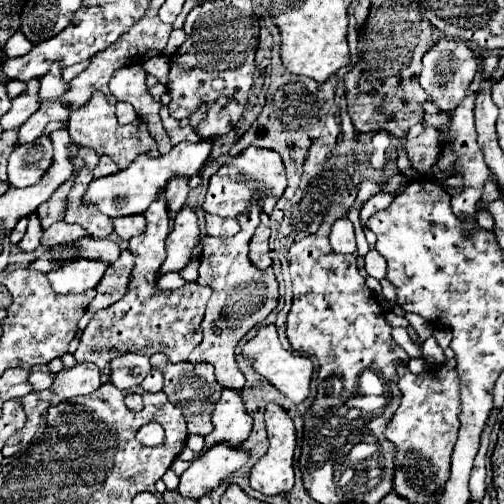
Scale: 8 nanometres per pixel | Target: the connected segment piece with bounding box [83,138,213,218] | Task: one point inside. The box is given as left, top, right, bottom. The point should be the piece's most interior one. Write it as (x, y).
(130, 191)

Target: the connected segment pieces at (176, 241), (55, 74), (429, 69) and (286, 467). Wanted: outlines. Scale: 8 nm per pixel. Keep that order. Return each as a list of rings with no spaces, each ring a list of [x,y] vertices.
[[[183,208],[177,214],[179,216],[173,218],[175,226],[167,236],[167,258],[159,268],[157,276],[163,276],[167,272],[181,272],[185,264],[189,264],[193,246],[199,242],[199,226],[195,212],[191,208]]]
[[[59,60],[51,62],[51,68],[47,76],[39,78],[39,102],[51,100],[51,98],[63,98],[69,92],[69,84],[63,80],[63,66]]]
[[[441,38],[425,56],[423,56],[423,70],[421,70],[421,88],[429,94],[429,100],[437,104],[441,112],[453,112],[455,106],[465,98],[467,86],[473,80],[477,70],[473,52],[461,42],[451,38]]]
[[[271,402],[267,404],[265,410],[265,424],[267,424],[267,434],[269,434],[269,450],[267,454],[251,468],[251,488],[259,490],[265,496],[275,496],[275,494],[283,494],[289,492],[293,488],[295,482],[295,472],[293,472],[293,454],[295,454],[295,446],[297,446],[297,436],[295,436],[295,424],[293,418],[287,414],[285,408],[281,408],[279,404]]]

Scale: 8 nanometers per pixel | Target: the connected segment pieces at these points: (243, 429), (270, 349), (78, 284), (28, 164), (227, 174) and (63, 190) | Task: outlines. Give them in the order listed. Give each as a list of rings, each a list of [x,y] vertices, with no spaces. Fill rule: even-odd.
[[[223,388],[221,400],[215,404],[213,410],[213,426],[215,430],[205,436],[205,448],[211,448],[217,442],[227,440],[233,446],[239,446],[247,440],[253,418],[247,414],[241,390]]]
[[[267,324],[261,326],[255,334],[255,338],[251,338],[245,346],[243,346],[243,354],[247,358],[253,360],[253,368],[265,376],[279,392],[283,392],[289,400],[293,400],[295,404],[303,402],[309,396],[309,382],[311,382],[311,374],[313,374],[313,362],[307,356],[301,354],[293,354],[287,352],[277,336],[277,328],[275,324]]]
[[[84,258],[66,262],[61,268],[47,272],[45,276],[51,282],[51,288],[57,294],[79,294],[89,288],[95,288],[103,278],[107,264],[89,262]]]
[[[49,138],[17,146],[9,156],[9,182],[11,186],[35,186],[53,164],[53,146]]]
[[[249,146],[239,156],[225,162],[209,180],[209,190],[203,202],[203,210],[217,216],[237,216],[243,212],[243,206],[251,204],[251,200],[259,200],[267,214],[271,214],[273,206],[281,198],[283,190],[287,186],[285,178],[285,166],[281,156],[275,150],[269,148],[257,148]]]
[[[69,178],[67,182],[63,182],[63,184],[59,186],[59,190],[53,192],[51,200],[43,202],[43,204],[35,210],[35,214],[37,214],[37,218],[39,218],[41,226],[43,226],[43,230],[47,230],[47,226],[51,226],[53,222],[63,220],[65,208],[67,208],[67,194],[69,194],[71,186],[73,186],[73,180]]]

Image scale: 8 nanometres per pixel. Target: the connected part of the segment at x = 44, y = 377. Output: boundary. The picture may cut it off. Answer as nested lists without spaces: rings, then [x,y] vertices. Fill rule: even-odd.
[[[31,372],[29,382],[33,384],[33,390],[39,392],[39,390],[45,390],[45,388],[49,388],[53,384],[53,376],[49,376],[45,372]]]

